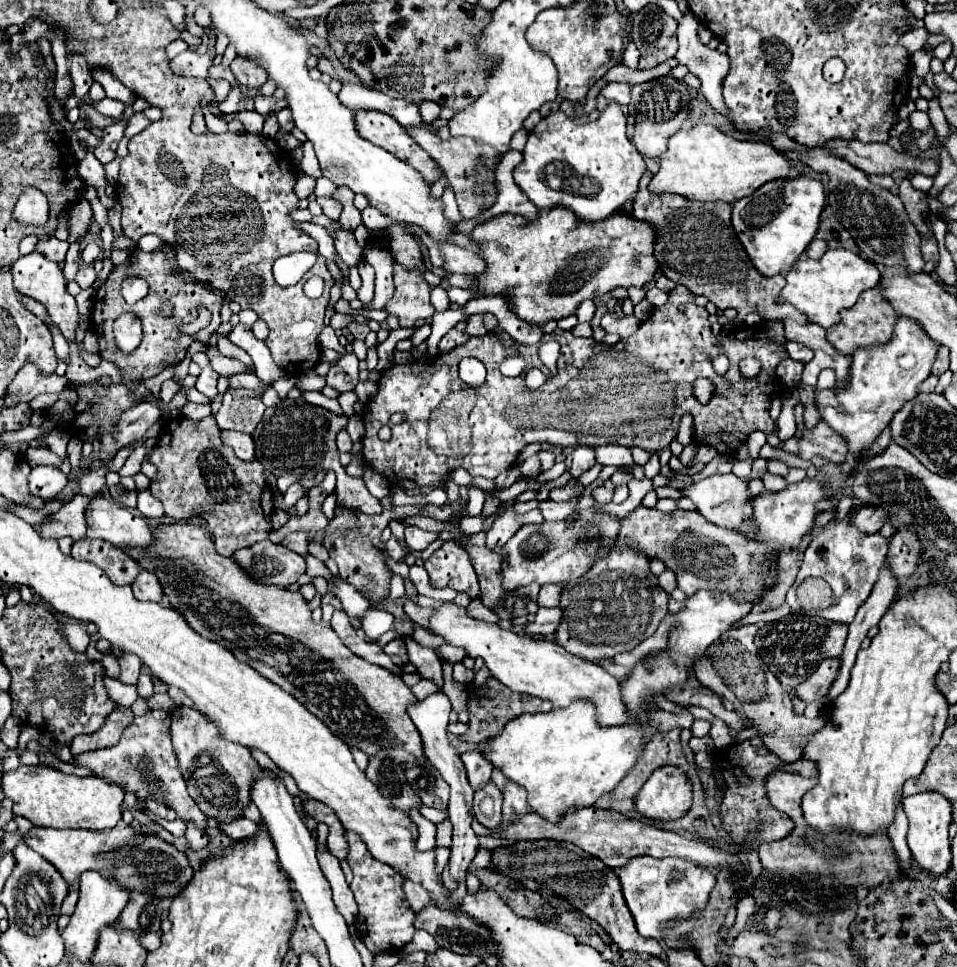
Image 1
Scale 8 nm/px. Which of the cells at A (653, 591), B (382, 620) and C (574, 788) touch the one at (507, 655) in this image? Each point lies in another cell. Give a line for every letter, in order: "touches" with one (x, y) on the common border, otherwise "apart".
A: touches (570, 652)
B: apart
C: touches (596, 708)

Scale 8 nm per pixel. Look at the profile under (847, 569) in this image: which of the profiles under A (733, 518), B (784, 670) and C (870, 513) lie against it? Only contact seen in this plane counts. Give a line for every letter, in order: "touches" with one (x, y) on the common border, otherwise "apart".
A: apart
B: touches (829, 619)
C: touches (857, 528)

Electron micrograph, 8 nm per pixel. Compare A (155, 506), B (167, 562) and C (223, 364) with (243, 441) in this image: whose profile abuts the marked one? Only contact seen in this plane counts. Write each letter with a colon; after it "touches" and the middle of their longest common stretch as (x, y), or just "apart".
A: apart
B: apart
C: apart

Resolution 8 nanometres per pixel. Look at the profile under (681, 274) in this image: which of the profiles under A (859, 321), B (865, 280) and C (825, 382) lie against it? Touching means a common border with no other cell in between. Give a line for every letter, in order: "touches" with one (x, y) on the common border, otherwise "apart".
A: touches (833, 346)
B: touches (795, 307)
C: touches (826, 368)

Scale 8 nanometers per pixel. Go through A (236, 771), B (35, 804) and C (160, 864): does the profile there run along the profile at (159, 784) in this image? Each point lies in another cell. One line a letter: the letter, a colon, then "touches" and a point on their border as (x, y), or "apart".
A: touches (181, 770)
B: touches (110, 782)
C: apart

